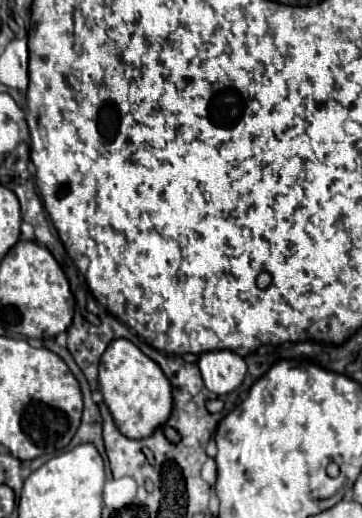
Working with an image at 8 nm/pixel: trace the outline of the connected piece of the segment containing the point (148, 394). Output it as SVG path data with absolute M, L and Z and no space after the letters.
M114 339L100 359L100 391L104 403L112 411L112 419L122 435L128 439L152 437L172 413L172 385L162 369L146 357L132 341Z

